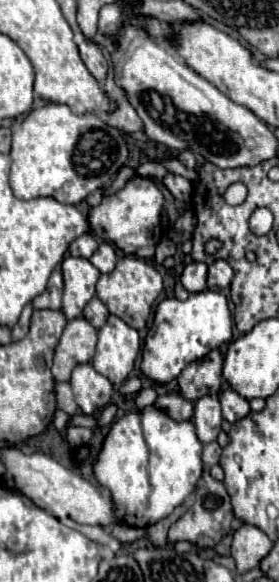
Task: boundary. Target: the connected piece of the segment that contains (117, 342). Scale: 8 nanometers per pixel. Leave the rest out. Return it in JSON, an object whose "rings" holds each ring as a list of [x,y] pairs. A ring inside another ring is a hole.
{"rings":[[[111,315],[107,323],[99,329],[93,367],[113,385],[121,385],[131,373],[139,349],[139,333],[117,315]]]}

